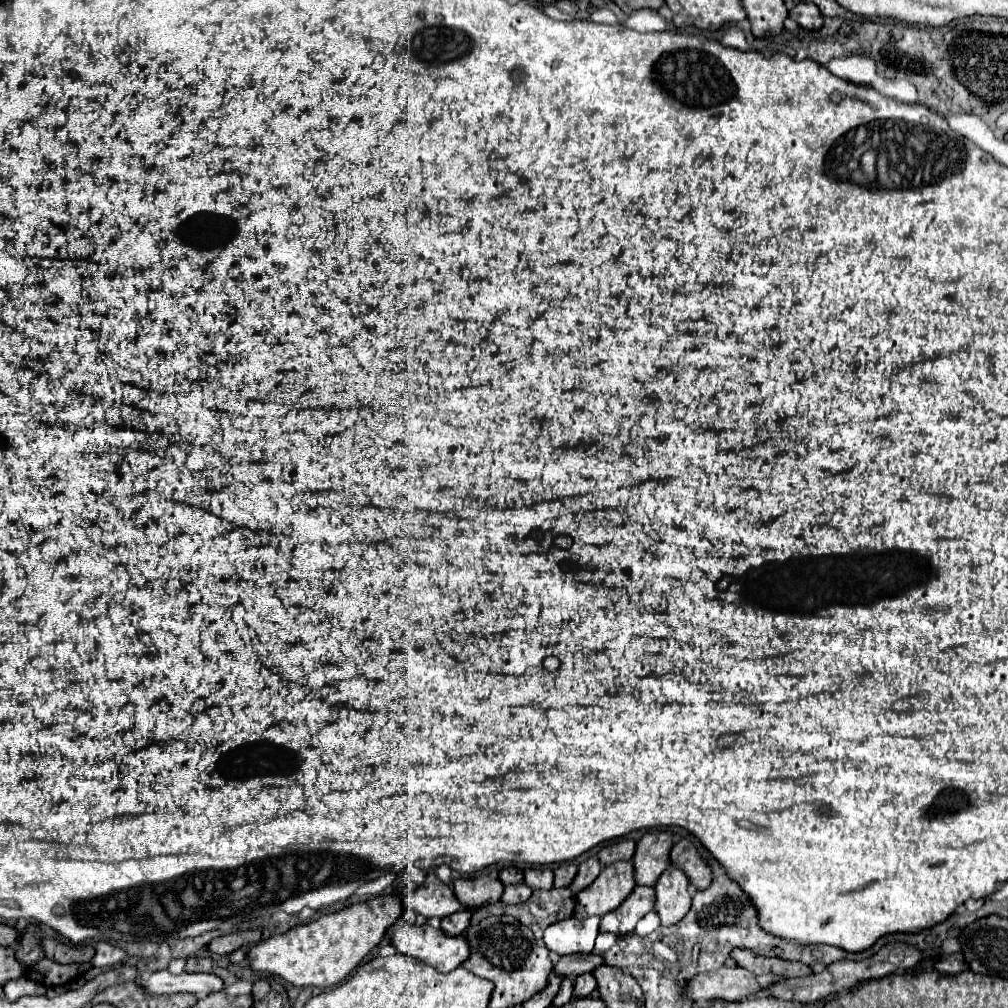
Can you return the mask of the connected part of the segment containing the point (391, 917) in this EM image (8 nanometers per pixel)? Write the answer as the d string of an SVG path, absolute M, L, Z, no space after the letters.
M378 895L364 903L354 903L338 913L324 915L312 923L296 925L282 935L274 935L250 947L248 961L256 973L276 975L296 987L332 987L376 947L384 931L402 915L402 901L398 895Z

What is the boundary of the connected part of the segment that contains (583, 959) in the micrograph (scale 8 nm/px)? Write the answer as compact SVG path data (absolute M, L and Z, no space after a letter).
M586 953L586 955L562 955L556 965L554 965L554 973L556 975L568 975L568 977L576 977L582 973L592 971L594 967L602 965L604 959L596 953Z

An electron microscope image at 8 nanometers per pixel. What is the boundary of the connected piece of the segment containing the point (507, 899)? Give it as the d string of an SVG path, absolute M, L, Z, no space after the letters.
M516 883L516 885L506 885L502 901L510 905L518 905L522 901L528 901L532 895L532 889L526 883Z

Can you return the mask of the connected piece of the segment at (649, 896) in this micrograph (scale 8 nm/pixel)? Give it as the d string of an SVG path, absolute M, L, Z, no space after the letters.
M638 885L626 897L626 901L614 909L614 913L608 913L600 921L600 931L610 931L616 935L626 935L632 933L636 923L654 909L654 887Z

